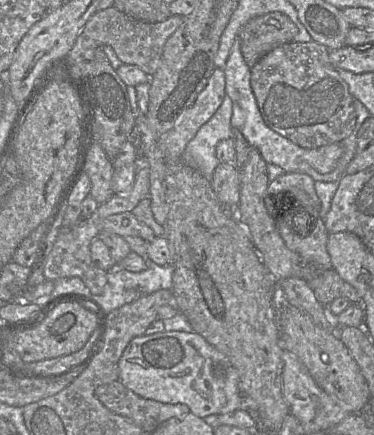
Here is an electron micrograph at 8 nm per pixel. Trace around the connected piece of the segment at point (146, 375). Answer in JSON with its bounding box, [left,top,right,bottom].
[118,331,243,419]

